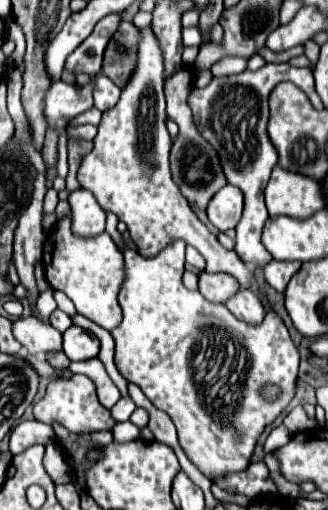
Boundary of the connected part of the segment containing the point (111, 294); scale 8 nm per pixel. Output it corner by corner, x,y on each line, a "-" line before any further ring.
70,216
54,226
48,242
44,244
44,270
46,280
54,290
64,292
80,314
96,322
98,326
112,330
122,322
118,292
124,284
124,258
114,240
102,232
96,238
78,238
70,230

